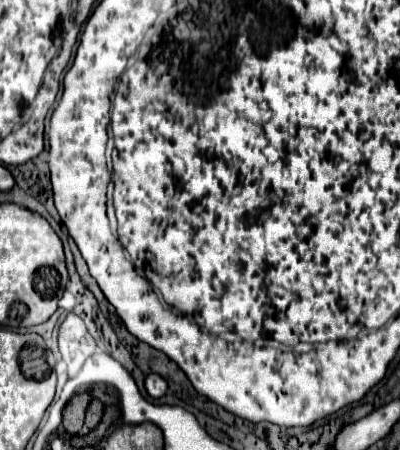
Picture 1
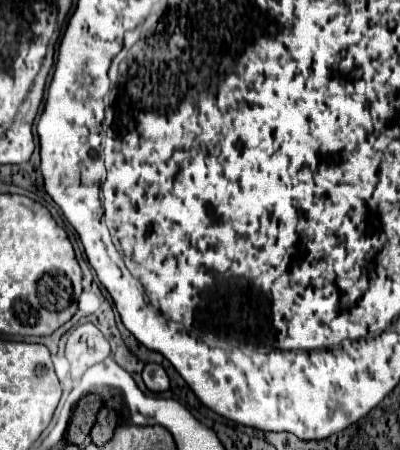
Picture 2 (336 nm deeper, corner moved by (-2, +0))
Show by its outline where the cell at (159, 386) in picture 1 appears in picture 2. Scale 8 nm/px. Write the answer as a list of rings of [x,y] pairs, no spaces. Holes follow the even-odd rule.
[[[145,364],[143,370],[143,382],[151,392],[165,392],[169,388],[169,378],[163,366],[159,364]]]

